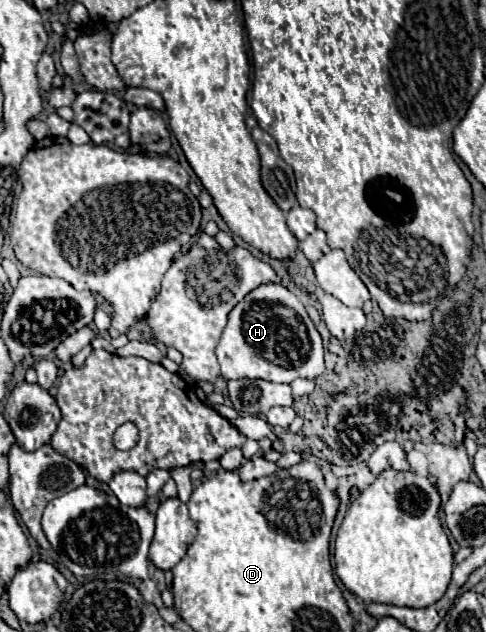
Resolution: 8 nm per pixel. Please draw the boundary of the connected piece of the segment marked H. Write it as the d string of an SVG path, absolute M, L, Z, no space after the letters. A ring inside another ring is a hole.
M274 283L260 285L232 309L216 355L226 381L266 379L272 383L292 383L298 377L316 379L326 369L322 337L302 301L284 285Z

